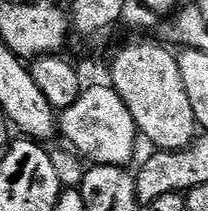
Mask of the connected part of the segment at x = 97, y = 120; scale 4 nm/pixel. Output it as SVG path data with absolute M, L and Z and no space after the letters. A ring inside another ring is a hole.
M106 83L103 84L84 87L81 98L77 98L73 106L58 113L59 132L84 161L92 165L127 168L135 156L135 143L141 140L139 128L133 122L133 114L129 114L129 106L121 102L121 94L117 94L117 90Z

